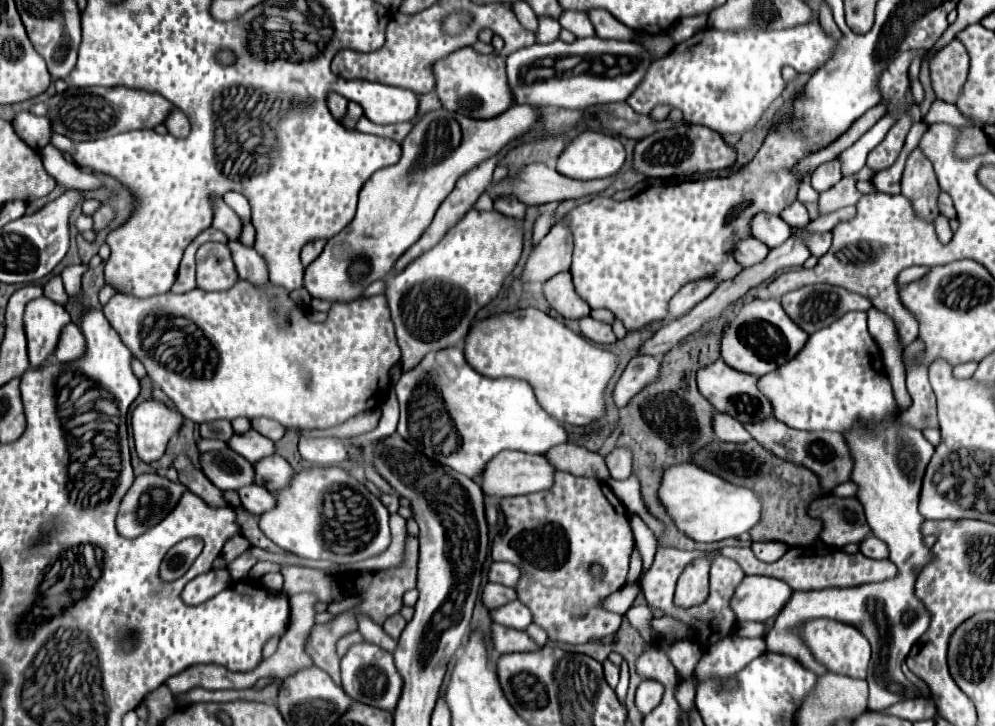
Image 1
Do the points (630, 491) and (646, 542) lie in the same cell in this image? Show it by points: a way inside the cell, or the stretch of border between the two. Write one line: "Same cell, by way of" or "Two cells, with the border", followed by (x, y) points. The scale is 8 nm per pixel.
Two cells, with the border (630, 515), (639, 515), (642, 518), (642, 521), (644, 521), (644, 523), (648, 525), (648, 527), (654, 532), (654, 535), (657, 536)

